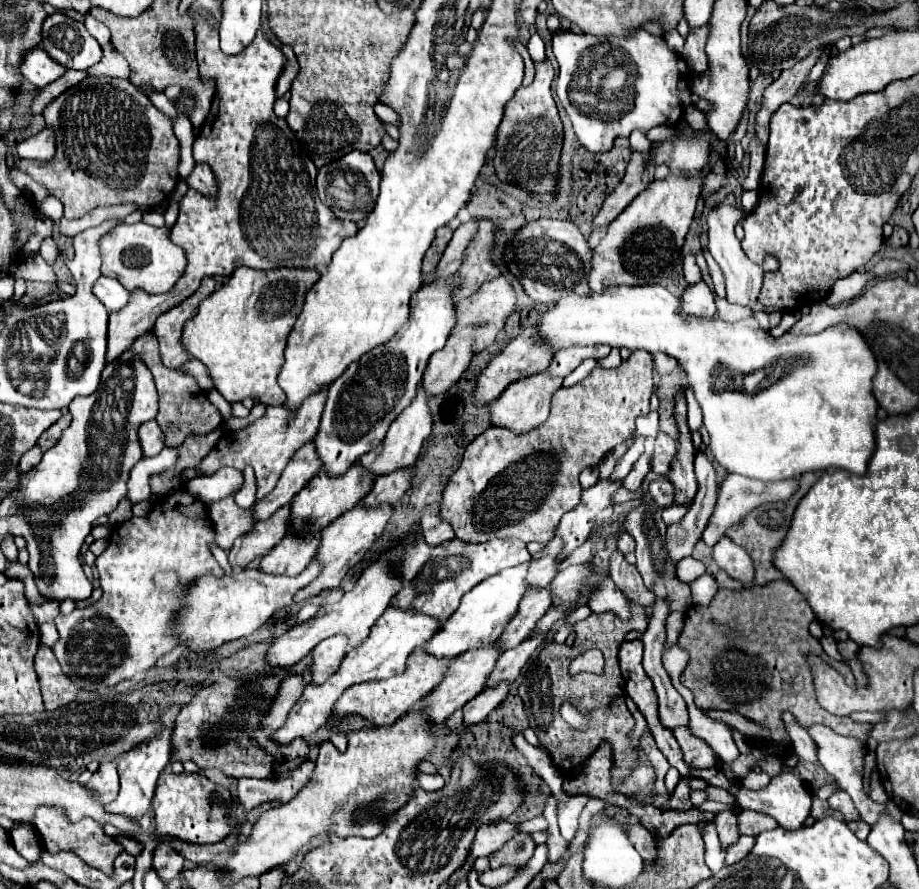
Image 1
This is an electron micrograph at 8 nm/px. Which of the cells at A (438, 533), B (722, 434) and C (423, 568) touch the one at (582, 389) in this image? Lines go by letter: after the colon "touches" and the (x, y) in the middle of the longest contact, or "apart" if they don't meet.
A: touches (451, 525)
B: touches (643, 349)
C: touches (490, 538)

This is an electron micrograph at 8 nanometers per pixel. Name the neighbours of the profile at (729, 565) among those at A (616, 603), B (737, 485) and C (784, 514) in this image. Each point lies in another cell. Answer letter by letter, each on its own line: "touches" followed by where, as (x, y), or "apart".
A: apart
B: touches (719, 541)
C: touches (748, 554)

